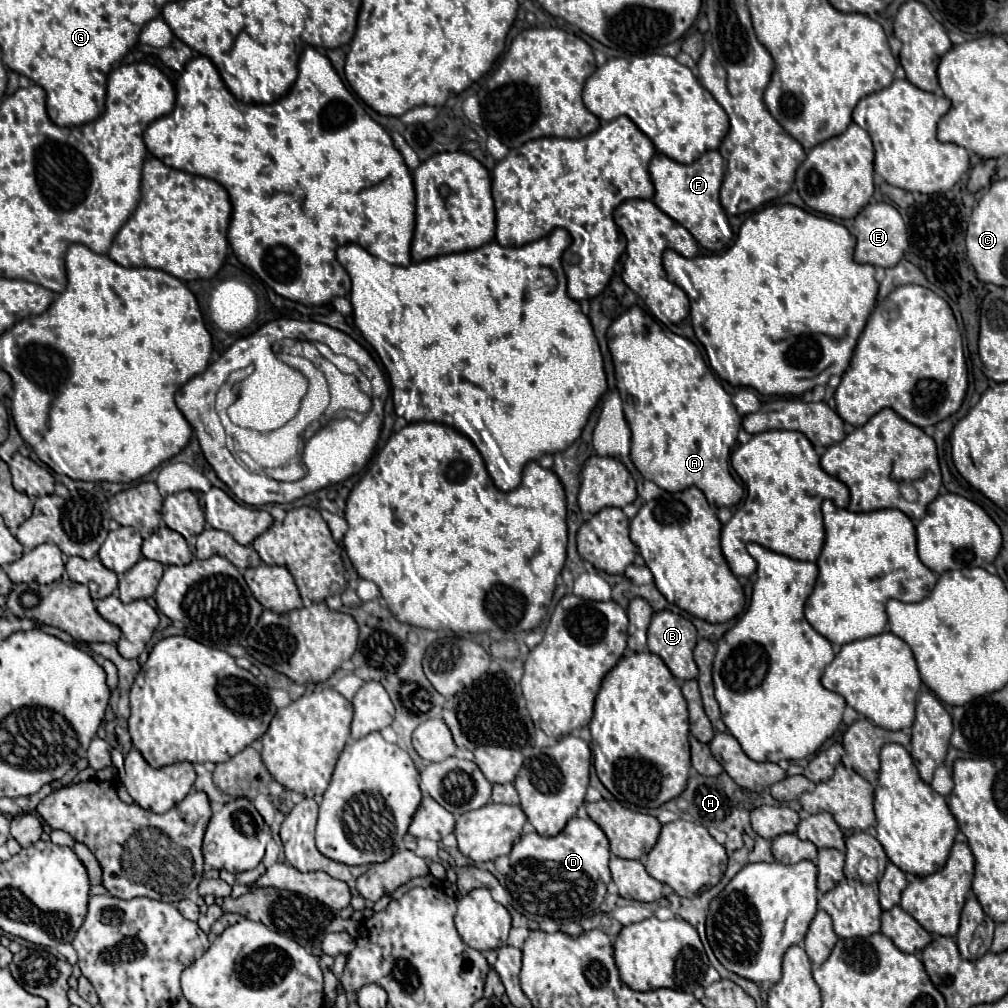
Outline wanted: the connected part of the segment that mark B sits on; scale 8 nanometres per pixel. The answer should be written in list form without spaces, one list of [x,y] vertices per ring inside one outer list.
[[[659,611],[651,619],[647,637],[649,651],[659,655],[679,681],[697,677],[699,671],[693,659],[697,629],[689,619],[673,611]]]

